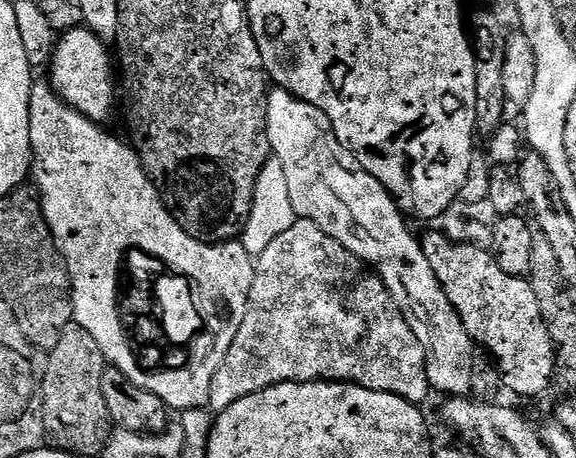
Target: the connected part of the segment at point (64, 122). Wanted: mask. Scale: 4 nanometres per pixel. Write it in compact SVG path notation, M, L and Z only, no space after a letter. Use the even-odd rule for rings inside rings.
M39 82L31 85L31 101L29 102L29 142L31 143L30 179L33 187L43 201L45 222L55 239L55 245L67 263L67 273L71 279L71 301L75 311L73 320L97 341L108 365L121 374L133 378L139 386L157 394L168 409L182 414L194 408L207 408L211 403L211 383L217 374L215 356L211 356L211 364L203 364L203 368L191 368L191 372L167 372L163 380L151 380L151 376L139 376L139 368L131 364L131 356L127 356L127 344L123 344L123 336L119 336L119 320L115 320L115 260L121 259L119 252L127 248L127 244L143 244L143 248L151 248L151 252L159 252L159 256L167 256L171 260L173 270L180 276L194 282L200 288L208 288L216 292L219 284L227 288L227 296L231 296L231 308L239 308L239 316L245 316L249 302L249 290L255 277L255 260L243 249L242 243L206 244L193 238L173 218L173 214L163 205L163 200L155 189L155 183L147 176L143 164L134 148L123 144L115 136L106 132L106 127L92 122L79 115L75 109L57 95L50 83Z

